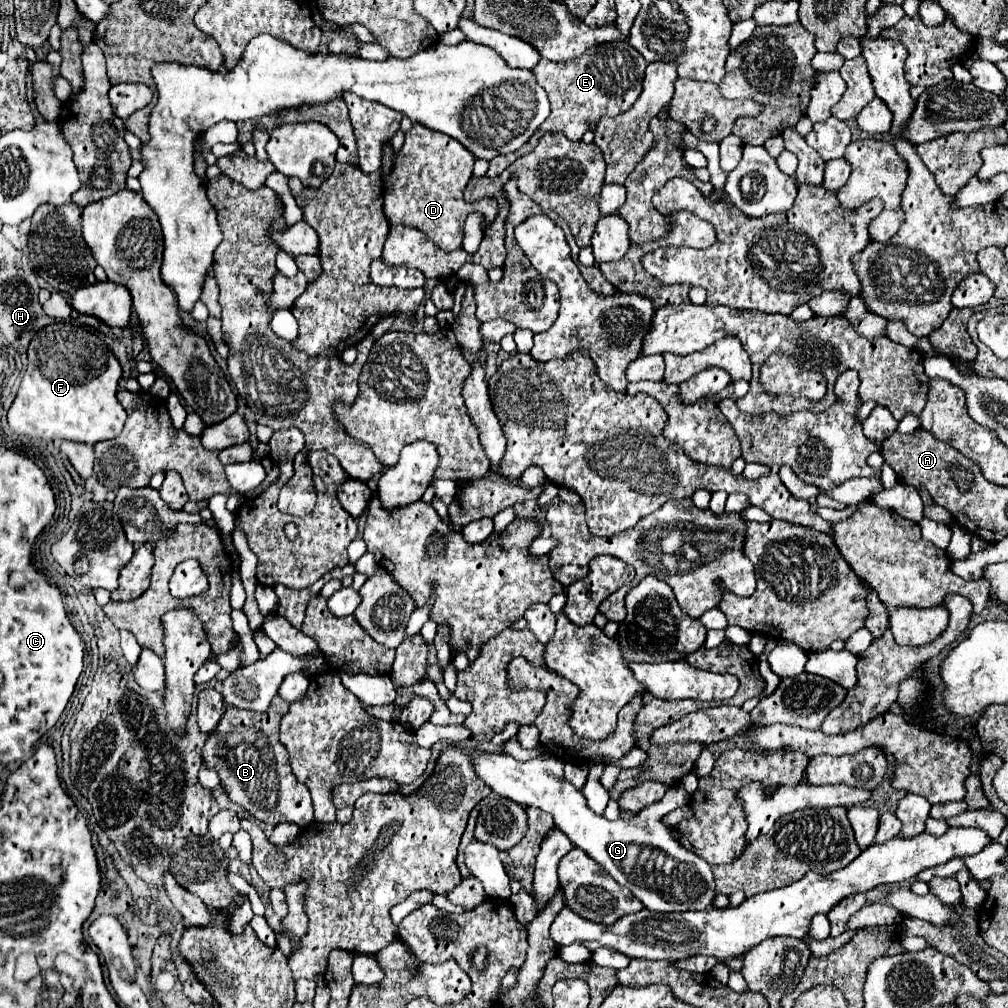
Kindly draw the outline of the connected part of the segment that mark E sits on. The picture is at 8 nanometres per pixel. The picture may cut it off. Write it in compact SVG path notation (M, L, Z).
M627 40L593 46L581 58L575 58L569 62L553 62L547 58L541 58L539 64L533 68L533 74L535 74L537 82L543 86L543 90L549 94L551 114L525 146L521 146L513 154L493 158L489 162L487 176L491 176L491 178L499 176L519 156L531 152L535 148L537 140L541 138L541 134L545 134L549 130L561 132L569 140L581 140L581 136L587 130L595 130L595 126L599 124L601 118L605 118L605 116L613 118L613 116L627 112L641 94L645 68L647 68L647 62L643 60L643 56L637 50L633 50L633 46Z

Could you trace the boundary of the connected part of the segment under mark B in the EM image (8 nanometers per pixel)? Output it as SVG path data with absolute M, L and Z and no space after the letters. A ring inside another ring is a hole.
M275 696L271 708L277 710L257 714L227 706L215 732L211 732L203 746L203 764L219 774L221 786L225 788L229 800L245 808L257 820L271 826L295 822L305 828L305 824L313 822L309 788L295 778L289 766L289 754L285 746L279 744L279 722L283 714L287 714L289 704Z

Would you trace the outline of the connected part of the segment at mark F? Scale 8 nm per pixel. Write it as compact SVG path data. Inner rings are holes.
M55 322L41 328L41 332L37 332L37 336L29 344L27 356L29 356L29 364L25 376L21 380L13 406L7 412L9 426L15 434L49 440L49 442L71 440L89 446L101 440L113 440L121 434L127 418L123 406L115 398L117 382L121 378L121 366L99 336L69 322Z

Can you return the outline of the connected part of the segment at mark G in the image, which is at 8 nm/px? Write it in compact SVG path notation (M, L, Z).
M465 748L475 774L491 786L493 792L505 796L517 804L541 808L555 818L555 826L569 836L569 840L585 850L593 860L597 860L619 884L625 884L633 896L637 896L645 908L653 912L685 912L685 910L705 910L715 898L715 882L711 866L697 854L681 846L661 818L671 810L689 804L691 796L685 792L683 784L673 784L667 794L643 808L633 820L609 822L603 816L593 814L587 808L585 796L563 780L563 760L561 758L537 758L529 762L517 762L515 758L499 752Z

